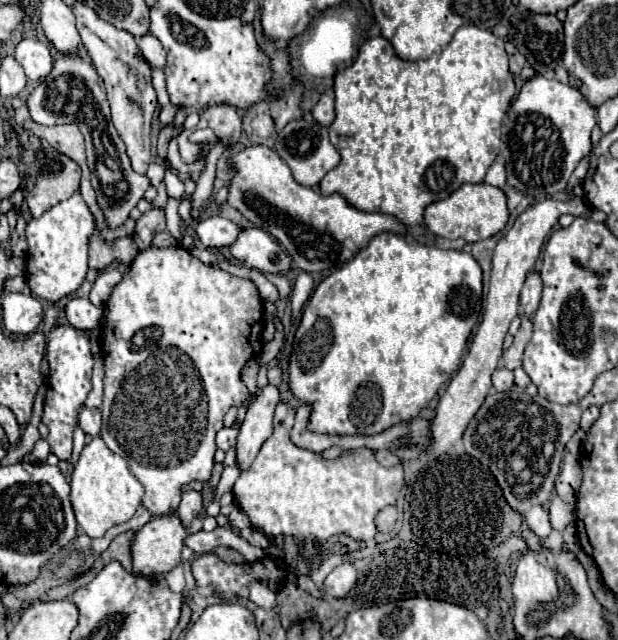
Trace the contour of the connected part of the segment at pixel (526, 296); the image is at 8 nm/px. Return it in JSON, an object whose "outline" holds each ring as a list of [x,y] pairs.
{"outline":[[[533,270],[525,278],[525,284],[523,284],[523,290],[521,290],[521,306],[523,306],[523,312],[527,316],[531,316],[537,310],[539,300],[541,300],[541,276],[539,276],[537,270]]]}

